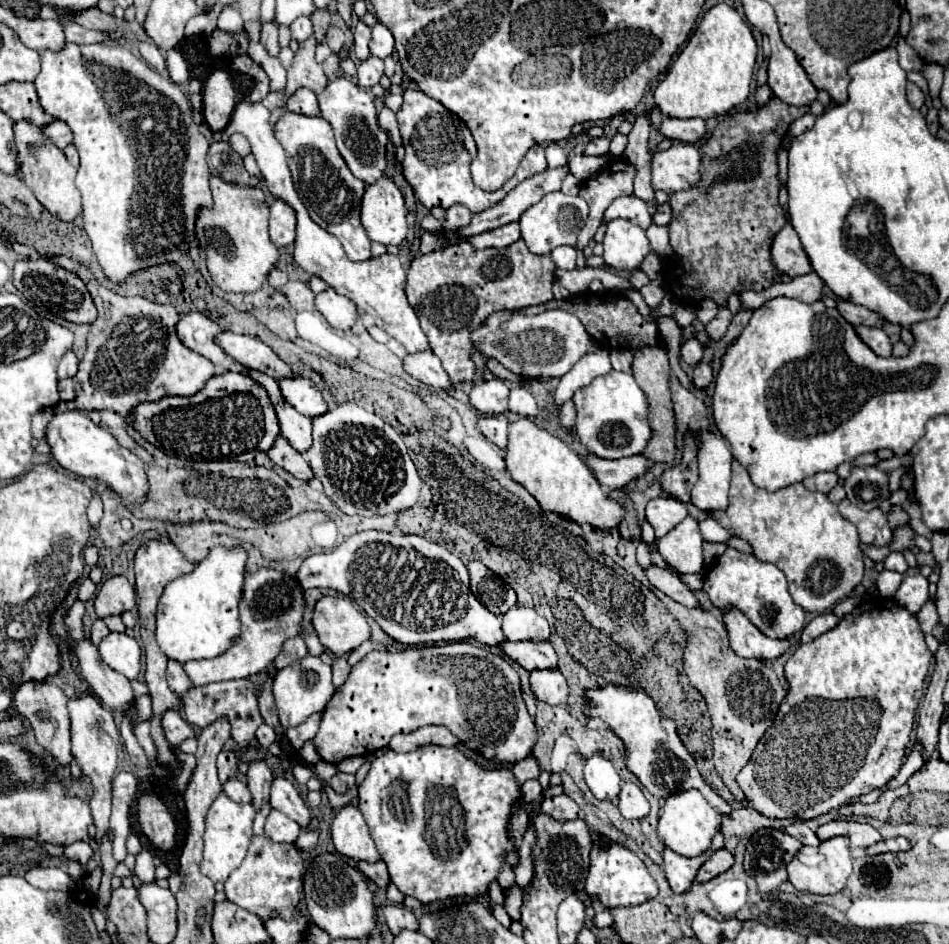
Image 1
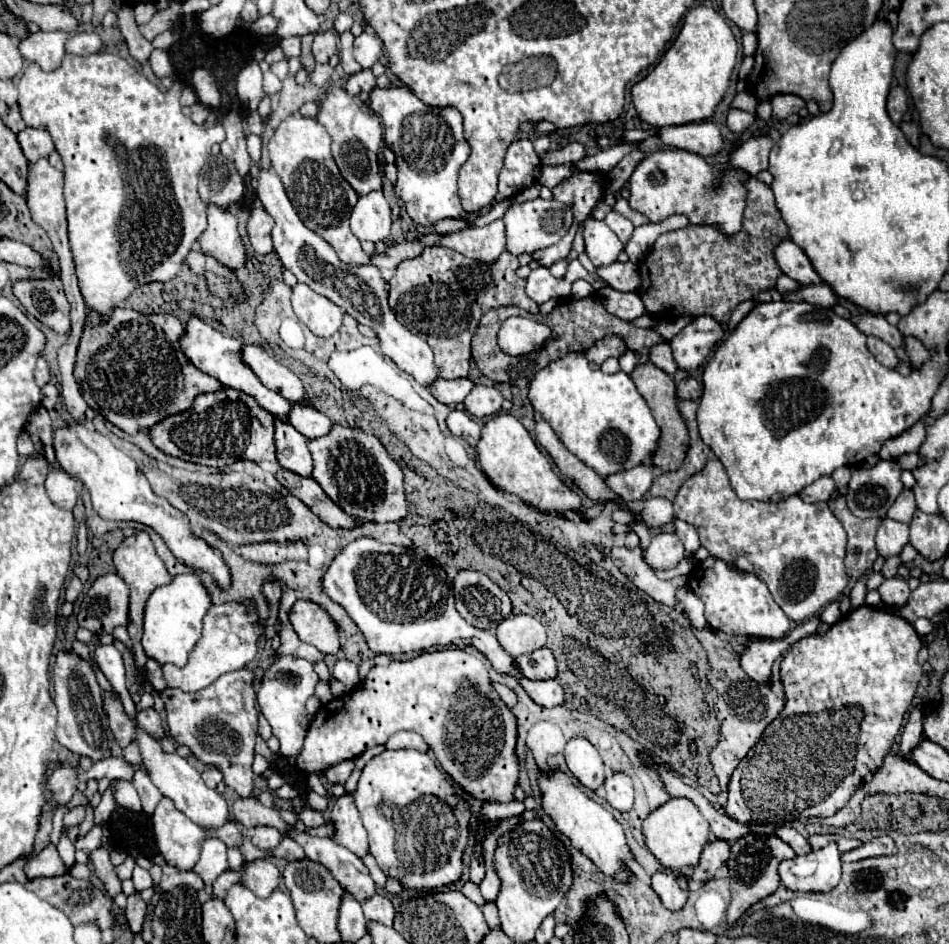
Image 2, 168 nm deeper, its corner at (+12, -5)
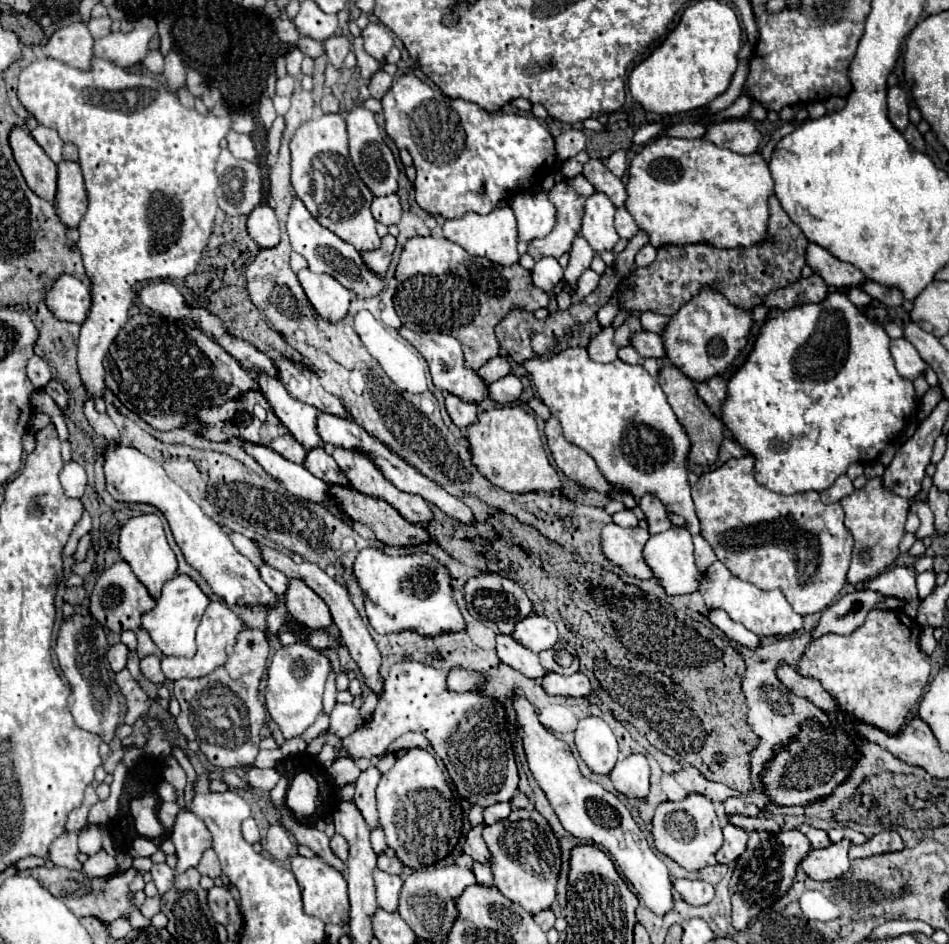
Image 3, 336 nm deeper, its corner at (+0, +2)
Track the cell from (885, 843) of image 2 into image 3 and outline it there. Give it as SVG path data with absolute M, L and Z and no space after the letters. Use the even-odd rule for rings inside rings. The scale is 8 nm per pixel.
M885 830L879 832L877 836L873 836L871 840L867 840L865 844L859 846L851 846L849 848L849 858L869 858L869 856L877 856L877 854L885 854L885 852L899 852L903 848L903 840L897 832L893 830Z

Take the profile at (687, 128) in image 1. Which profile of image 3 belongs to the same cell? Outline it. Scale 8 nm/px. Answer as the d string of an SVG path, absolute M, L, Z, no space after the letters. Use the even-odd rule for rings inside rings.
M725 120L721 124L709 124L705 140L711 140L719 148L733 150L737 154L755 154L763 140L761 132L751 120Z

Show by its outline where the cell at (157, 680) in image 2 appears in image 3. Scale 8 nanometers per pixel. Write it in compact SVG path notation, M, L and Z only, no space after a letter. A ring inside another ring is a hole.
M145 656L145 658L141 658L139 668L141 668L141 674L143 674L147 680L151 680L151 682L165 682L165 676L163 676L163 672L161 672L161 668L159 668L159 658L155 658L155 656Z

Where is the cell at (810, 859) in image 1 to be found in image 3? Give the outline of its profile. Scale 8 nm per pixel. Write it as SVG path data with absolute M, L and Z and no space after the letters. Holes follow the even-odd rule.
M841 840L837 844L831 844L829 848L821 848L821 850L811 850L803 862L801 868L805 870L805 874L813 880L831 880L831 878L839 878L847 872L849 868L849 858L847 858L847 850L849 850L849 840Z

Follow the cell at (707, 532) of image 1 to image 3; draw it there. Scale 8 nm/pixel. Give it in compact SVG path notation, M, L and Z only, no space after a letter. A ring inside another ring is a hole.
M567 348L549 360L525 360L523 368L531 374L539 398L561 422L565 438L571 444L583 448L597 462L599 472L615 490L627 490L635 502L639 502L645 494L655 494L669 512L681 514L689 522L691 534L701 532L687 478L687 456L691 440L671 410L659 382L643 366L631 366L619 358L609 364L599 364L587 356L585 348Z

